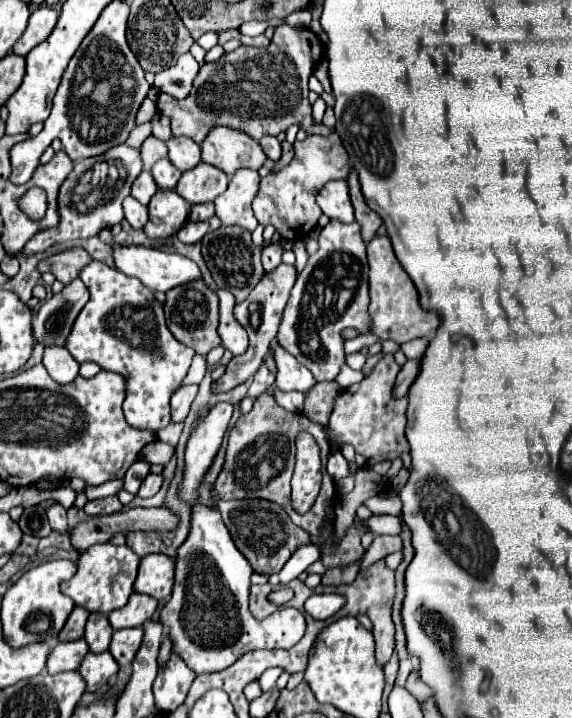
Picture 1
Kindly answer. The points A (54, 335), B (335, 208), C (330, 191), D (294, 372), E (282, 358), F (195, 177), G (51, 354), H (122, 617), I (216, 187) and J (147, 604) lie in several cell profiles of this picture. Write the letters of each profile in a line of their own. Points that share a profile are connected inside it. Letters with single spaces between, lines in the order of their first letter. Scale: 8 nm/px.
A
B C
D E
F I
G
H J

